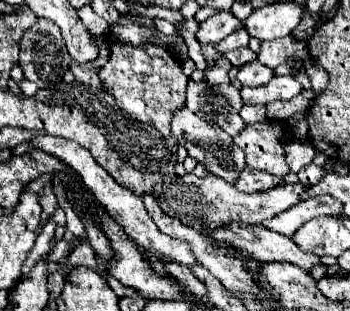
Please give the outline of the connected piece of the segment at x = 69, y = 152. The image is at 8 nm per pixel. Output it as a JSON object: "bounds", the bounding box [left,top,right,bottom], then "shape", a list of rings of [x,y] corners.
{"bounds":[30,134,196,268],"shape":[[[44,134],[40,138],[34,138],[30,142],[34,148],[40,148],[56,158],[60,158],[62,162],[66,162],[74,172],[80,174],[84,186],[88,186],[94,194],[94,198],[98,202],[104,202],[104,208],[108,210],[108,214],[112,214],[112,218],[116,218],[116,222],[120,222],[120,226],[124,226],[124,230],[128,230],[128,236],[130,238],[136,238],[136,242],[140,242],[140,246],[148,252],[152,252],[154,256],[158,258],[164,258],[164,260],[170,260],[170,262],[176,262],[176,264],[186,264],[188,268],[192,268],[196,262],[194,254],[192,254],[192,248],[188,246],[188,242],[180,242],[178,238],[172,238],[172,236],[166,236],[158,230],[158,226],[152,222],[150,214],[146,212],[144,208],[144,202],[140,196],[132,194],[128,188],[122,188],[100,164],[94,162],[92,154],[88,154],[88,150],[84,150],[80,144],[72,142],[72,140],[66,140],[66,138],[56,138],[56,136],[50,136],[50,134]]]}

